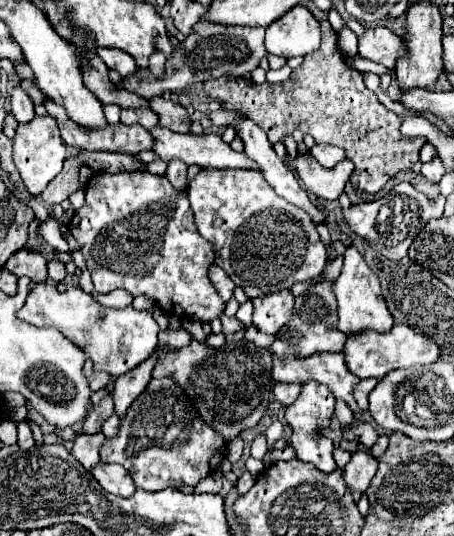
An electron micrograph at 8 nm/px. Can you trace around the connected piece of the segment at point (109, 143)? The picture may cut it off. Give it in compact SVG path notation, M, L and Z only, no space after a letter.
M46 99L44 107L46 107L48 115L56 117L66 145L88 149L88 151L118 151L118 153L128 153L128 155L136 155L144 149L154 147L154 137L140 125L126 127L126 125L118 123L118 125L108 125L106 129L90 131L90 129L82 129L82 127L74 125L68 119L66 111L60 109L54 101Z

